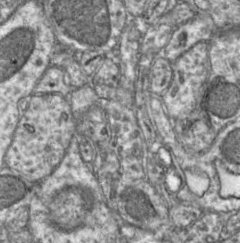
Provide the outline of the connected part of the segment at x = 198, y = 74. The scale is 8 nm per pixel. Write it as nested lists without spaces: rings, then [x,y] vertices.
[[[196,43],[173,64],[173,77],[161,96],[165,110],[174,122],[196,107],[209,73],[209,43]]]

